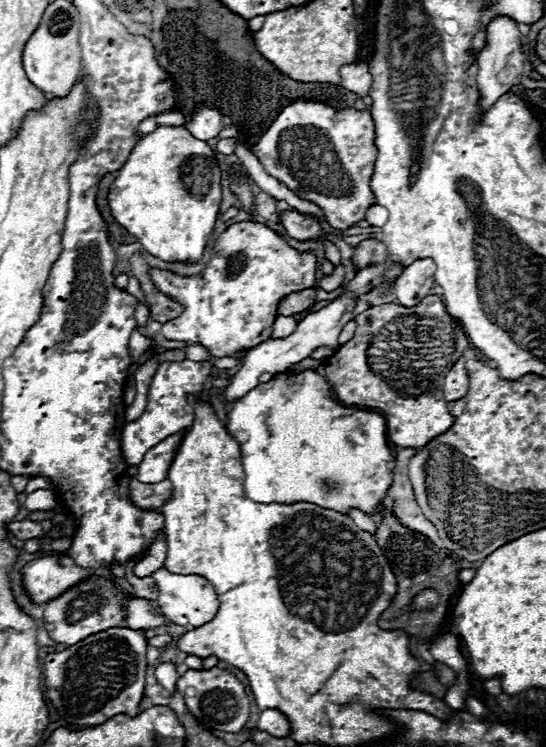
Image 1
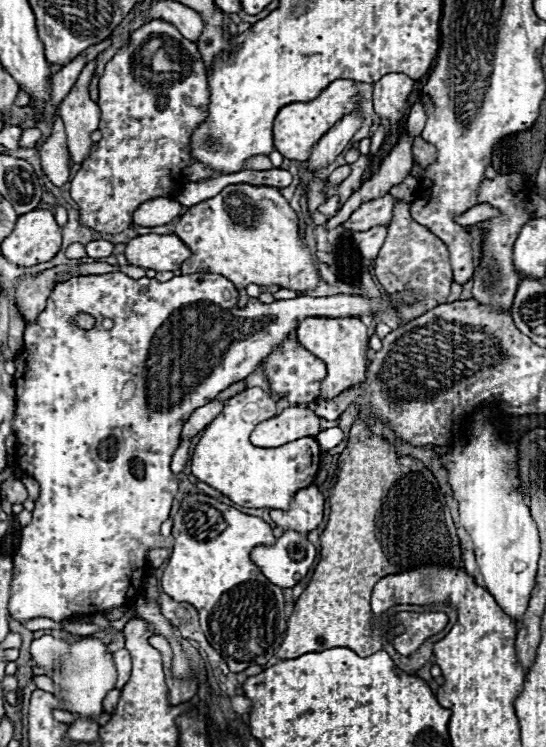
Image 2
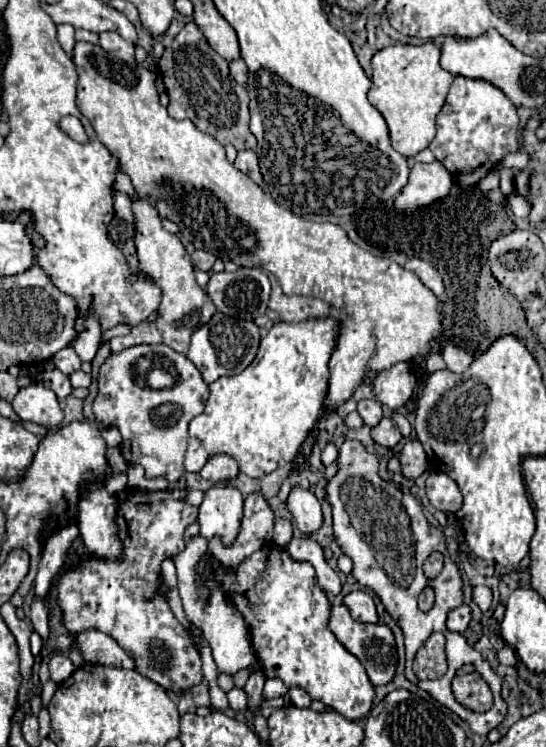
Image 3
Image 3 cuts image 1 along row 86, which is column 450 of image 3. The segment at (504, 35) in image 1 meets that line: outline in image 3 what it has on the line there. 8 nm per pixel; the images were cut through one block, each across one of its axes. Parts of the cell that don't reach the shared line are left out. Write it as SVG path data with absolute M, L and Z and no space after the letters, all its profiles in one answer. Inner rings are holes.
M432 470L428 474L426 494L428 494L428 500L442 512L456 512L462 504L462 496L460 496L460 490L456 488L456 482L438 470Z

